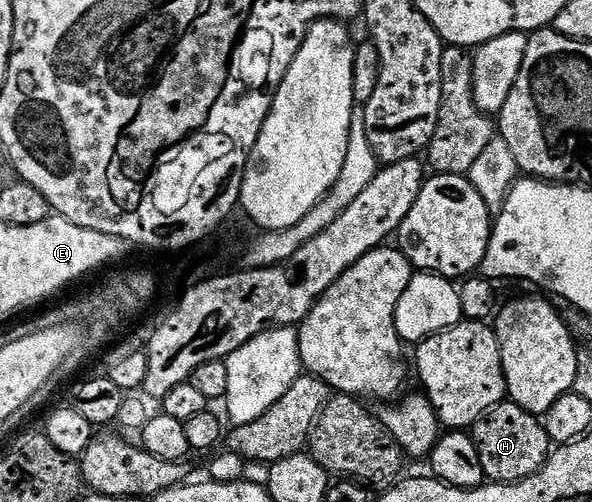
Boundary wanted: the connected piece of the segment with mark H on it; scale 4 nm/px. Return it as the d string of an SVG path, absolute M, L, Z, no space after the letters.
M511 400L499 402L493 410L483 414L471 427L470 436L478 448L478 460L482 460L484 477L492 484L520 482L523 478L534 476L544 467L550 453L543 421Z

